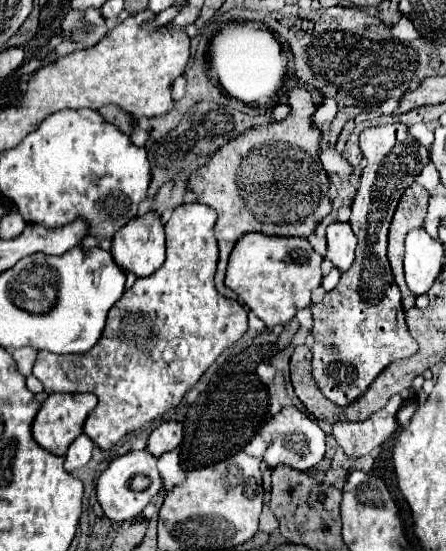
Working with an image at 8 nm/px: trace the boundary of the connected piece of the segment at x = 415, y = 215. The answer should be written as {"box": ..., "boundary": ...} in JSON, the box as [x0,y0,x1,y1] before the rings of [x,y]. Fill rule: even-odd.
{"box":[388,186,428,310],"boundary":[[[420,186],[420,190],[406,190],[404,196],[398,202],[396,214],[390,224],[390,242],[388,242],[388,260],[396,278],[396,284],[402,292],[402,308],[410,310],[414,306],[414,294],[410,294],[406,282],[404,282],[404,238],[410,230],[420,228],[426,218],[426,206],[428,206],[428,192]]]}

